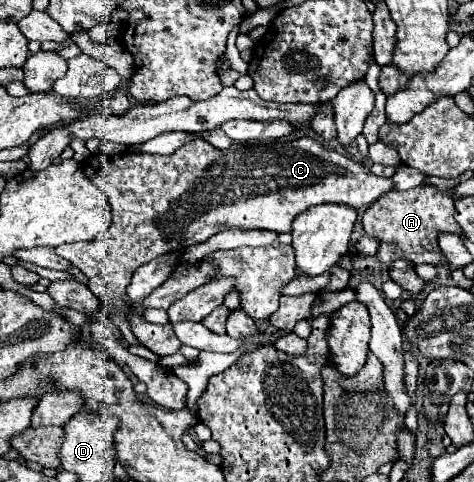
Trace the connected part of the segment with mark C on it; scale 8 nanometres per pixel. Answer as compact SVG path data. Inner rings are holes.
M301 137L293 141L263 143L263 145L233 143L229 149L213 149L211 145L205 145L205 141L191 141L183 145L181 149L177 149L173 155L95 153L89 159L85 159L81 165L85 175L99 189L103 189L105 197L109 199L113 209L113 223L105 233L97 235L93 241L65 243L55 247L55 253L67 259L71 265L79 267L91 281L89 289L101 301L109 301L113 309L117 309L117 313L113 313L113 323L121 329L129 345L137 345L137 339L133 339L131 329L125 325L125 319L121 319L121 309L125 307L121 303L121 295L131 283L133 271L145 265L147 261L161 257L169 251L203 243L211 235L233 229L233 227L291 233L293 219L313 205L341 203L341 205L351 205L355 209L365 209L373 201L377 201L381 195L393 191L393 179L377 177L371 173L369 167L359 165L339 155L337 151L329 151L309 137Z

